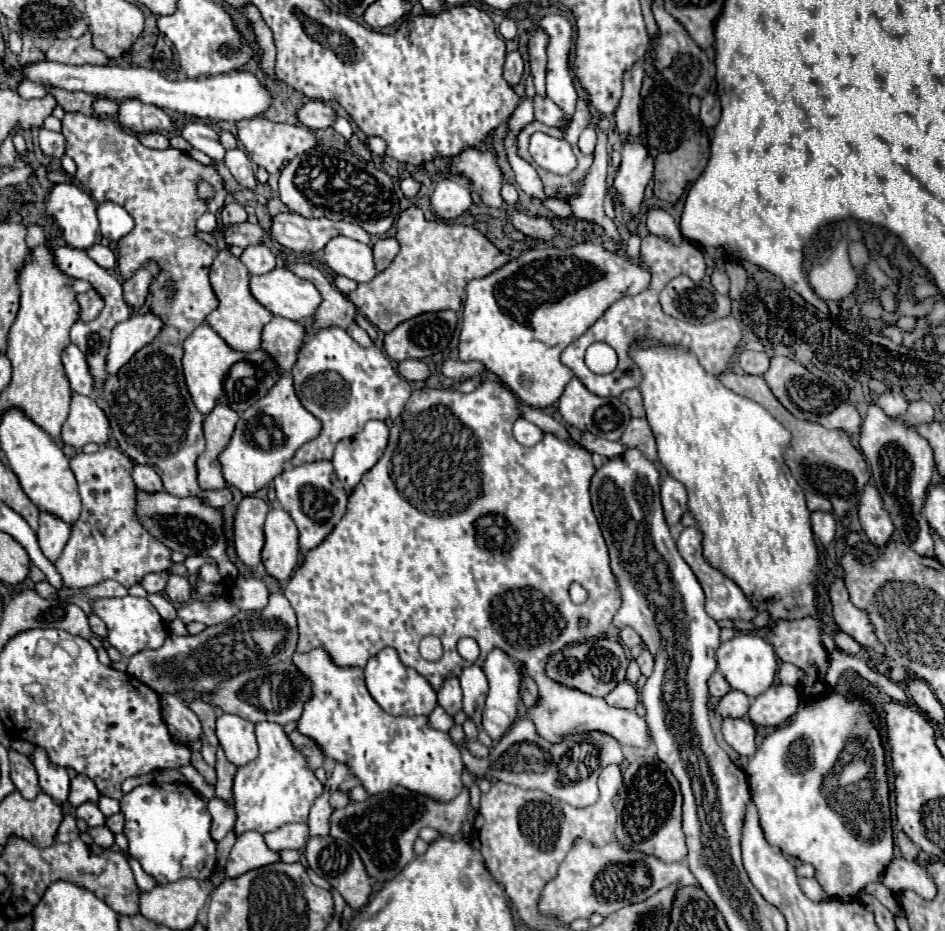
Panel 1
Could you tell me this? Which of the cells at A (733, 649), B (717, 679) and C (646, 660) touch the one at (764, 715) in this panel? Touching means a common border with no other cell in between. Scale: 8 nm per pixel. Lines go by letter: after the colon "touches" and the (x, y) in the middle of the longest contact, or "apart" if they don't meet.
A: touches (764, 691)
B: apart
C: apart

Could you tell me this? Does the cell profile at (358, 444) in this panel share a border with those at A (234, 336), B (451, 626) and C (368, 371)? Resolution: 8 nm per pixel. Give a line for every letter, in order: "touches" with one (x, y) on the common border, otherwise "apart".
A: apart
B: touches (376, 461)
C: touches (357, 433)

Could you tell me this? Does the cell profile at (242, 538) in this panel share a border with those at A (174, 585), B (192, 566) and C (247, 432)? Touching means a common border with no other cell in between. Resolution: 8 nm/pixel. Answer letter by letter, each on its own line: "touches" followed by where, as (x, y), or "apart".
A: apart
B: apart
C: touches (251, 494)

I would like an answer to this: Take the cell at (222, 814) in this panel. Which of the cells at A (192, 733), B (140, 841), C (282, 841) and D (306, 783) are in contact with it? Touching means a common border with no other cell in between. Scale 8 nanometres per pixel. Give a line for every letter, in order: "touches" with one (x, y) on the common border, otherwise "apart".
A: apart
B: touches (210, 823)
C: apart
D: touches (236, 817)

